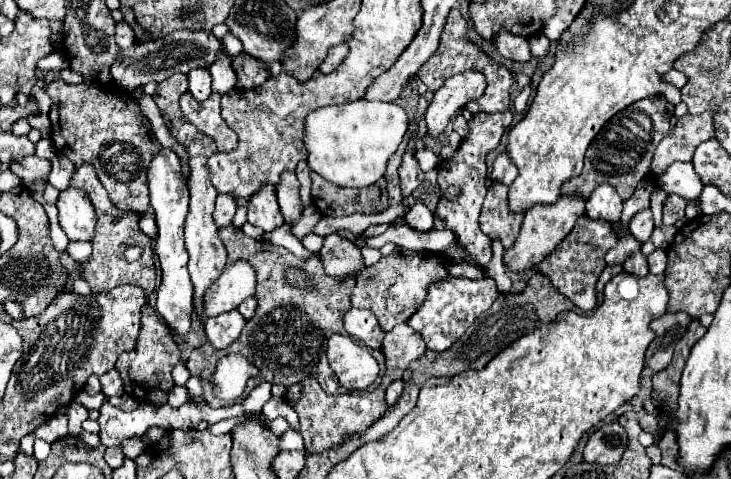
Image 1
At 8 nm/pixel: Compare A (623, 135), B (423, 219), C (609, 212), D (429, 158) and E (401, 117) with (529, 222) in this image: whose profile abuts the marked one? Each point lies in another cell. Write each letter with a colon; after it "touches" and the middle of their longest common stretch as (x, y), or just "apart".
A: touches (576, 194)
B: apart
C: touches (586, 205)
D: apart
E: apart

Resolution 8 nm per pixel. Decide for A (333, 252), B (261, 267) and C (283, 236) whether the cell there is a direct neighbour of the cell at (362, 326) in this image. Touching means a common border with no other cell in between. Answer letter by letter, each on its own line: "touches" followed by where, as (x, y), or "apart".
A: apart
B: touches (343, 320)
C: apart

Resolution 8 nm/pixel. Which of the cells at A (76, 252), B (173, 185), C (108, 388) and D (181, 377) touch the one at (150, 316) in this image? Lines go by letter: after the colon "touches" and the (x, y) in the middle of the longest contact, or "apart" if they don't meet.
A: apart
B: touches (167, 324)
C: touches (121, 380)
D: touches (172, 371)

